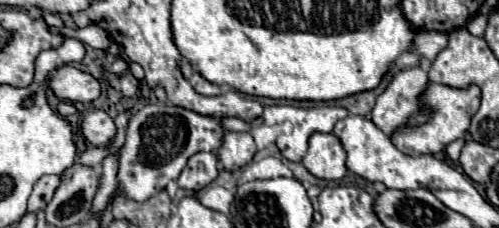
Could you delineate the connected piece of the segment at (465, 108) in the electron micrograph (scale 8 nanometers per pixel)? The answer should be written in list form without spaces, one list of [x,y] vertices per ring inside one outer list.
[[[429,82],[427,88],[421,92],[419,102],[423,104],[423,108],[429,112],[429,120],[423,124],[415,124],[415,126],[401,126],[391,134],[391,142],[407,156],[419,156],[419,154],[439,154],[445,150],[447,144],[463,138],[469,130],[469,122],[473,118],[473,114],[479,108],[479,100],[481,100],[481,92],[477,90],[477,86],[471,86],[469,90],[453,90],[449,86],[441,86],[441,84],[433,84]]]

